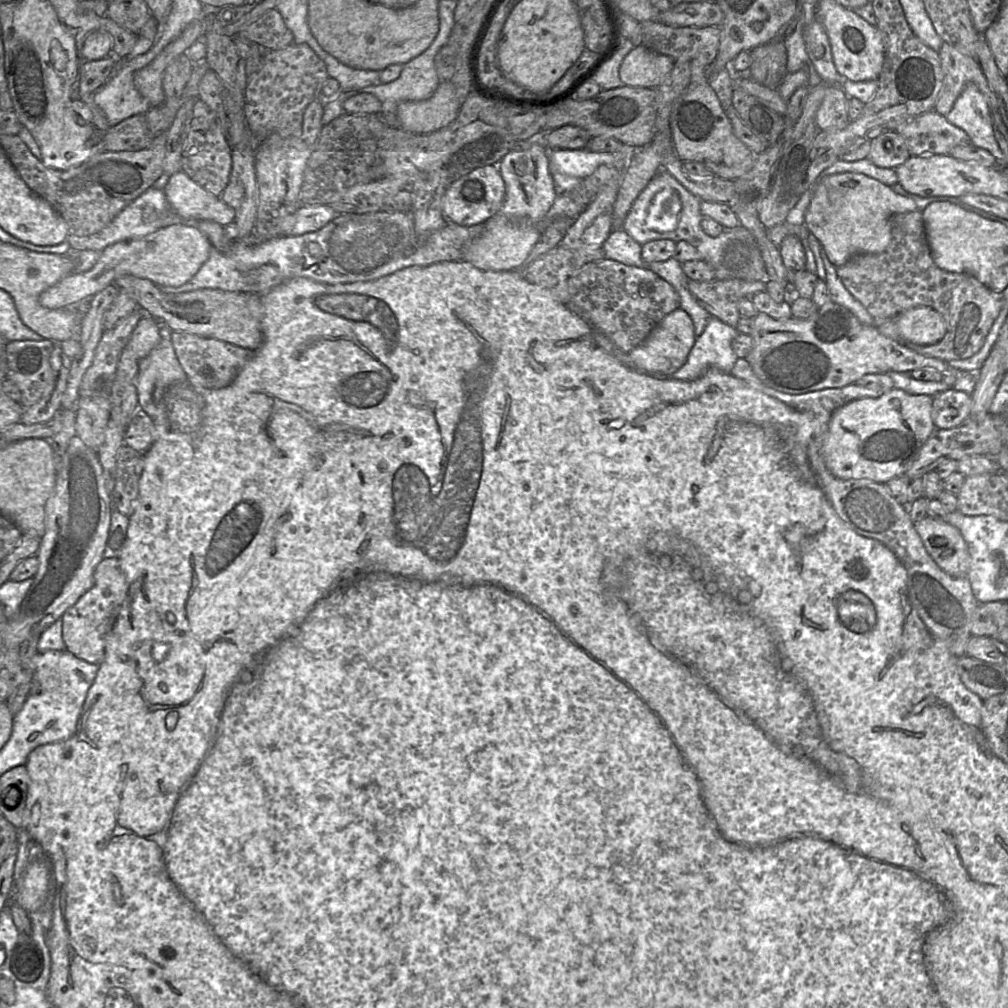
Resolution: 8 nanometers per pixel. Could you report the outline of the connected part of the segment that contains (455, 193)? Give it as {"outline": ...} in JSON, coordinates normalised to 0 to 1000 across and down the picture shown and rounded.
{"outline":[[[494,164],[474,166],[446,183],[438,195],[438,210],[444,220],[457,224],[473,223],[480,221],[495,209],[501,193],[502,186]]]}

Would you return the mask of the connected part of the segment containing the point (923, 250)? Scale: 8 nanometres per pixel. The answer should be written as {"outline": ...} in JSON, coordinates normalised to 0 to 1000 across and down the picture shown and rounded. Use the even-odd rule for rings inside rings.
{"outline":[[[907,208],[885,214],[883,226],[884,239],[877,250],[847,253],[830,266],[830,272],[837,285],[857,304],[870,322],[904,306],[920,304],[928,307],[938,317],[938,333],[925,342],[899,342],[912,351],[938,359],[964,354],[975,343],[980,329],[996,304],[995,291],[984,289],[964,273],[940,270],[927,261],[919,237],[915,209]]]}

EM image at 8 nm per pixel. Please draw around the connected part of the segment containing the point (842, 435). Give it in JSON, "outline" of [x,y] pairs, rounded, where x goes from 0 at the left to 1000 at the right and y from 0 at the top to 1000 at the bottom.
{"outline":[[[886,385],[870,395],[854,395],[834,403],[824,413],[814,444],[820,466],[835,476],[863,475],[875,480],[897,471],[929,426],[925,417],[925,399],[923,392],[903,391]]]}

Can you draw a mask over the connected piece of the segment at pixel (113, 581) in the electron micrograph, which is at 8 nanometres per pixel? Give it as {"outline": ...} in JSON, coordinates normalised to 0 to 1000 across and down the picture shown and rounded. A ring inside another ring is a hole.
{"outline":[[[117,553],[102,554],[93,565],[93,580],[67,603],[62,613],[62,631],[65,645],[91,659],[100,659],[104,652],[105,632],[111,625],[125,593],[127,579]]]}

